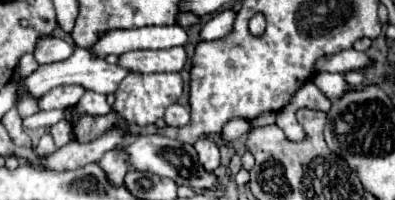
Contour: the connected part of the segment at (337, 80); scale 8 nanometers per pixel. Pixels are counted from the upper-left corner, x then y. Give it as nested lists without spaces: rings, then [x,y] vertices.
[[[322,72],[322,74],[316,74],[314,76],[314,84],[330,100],[342,98],[342,94],[348,94],[352,90],[352,86],[346,82],[344,74],[328,74],[328,72]]]

